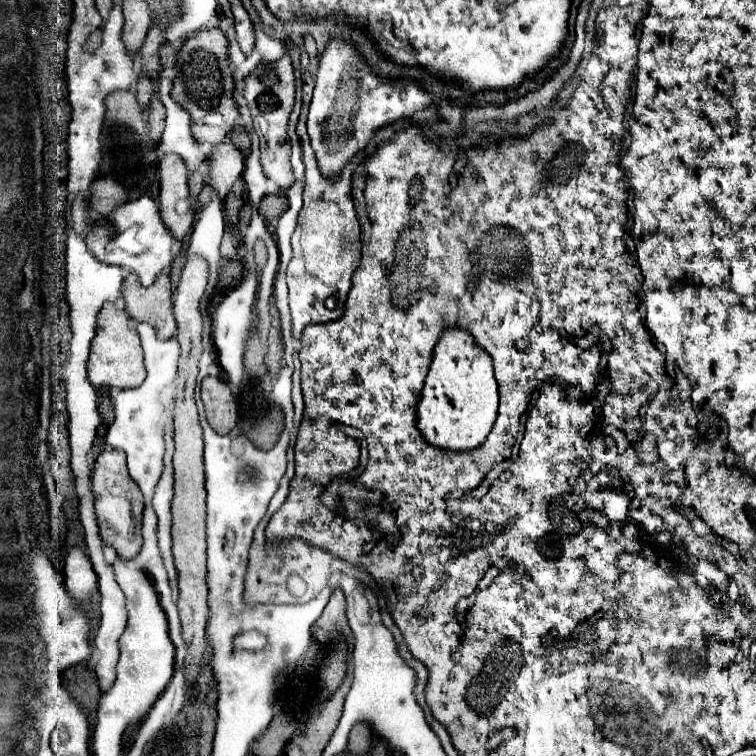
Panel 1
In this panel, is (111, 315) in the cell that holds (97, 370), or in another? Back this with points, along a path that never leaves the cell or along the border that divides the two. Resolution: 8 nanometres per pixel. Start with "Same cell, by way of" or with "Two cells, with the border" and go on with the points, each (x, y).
Same cell, by way of (116, 364)

